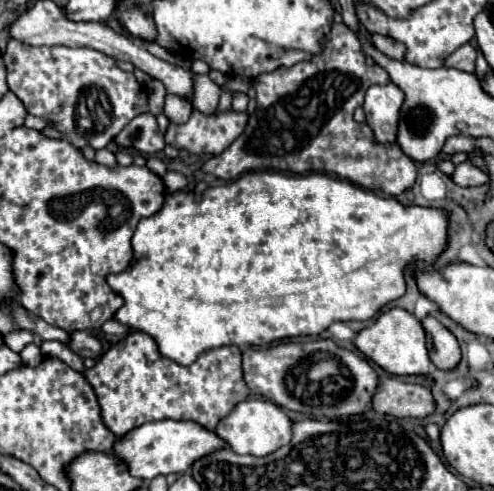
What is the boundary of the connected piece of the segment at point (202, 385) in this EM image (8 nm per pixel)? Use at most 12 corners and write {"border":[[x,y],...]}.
{"border":[[131,331],[83,371],[123,439],[157,419],[207,429],[249,397],[239,347],[179,365]]}

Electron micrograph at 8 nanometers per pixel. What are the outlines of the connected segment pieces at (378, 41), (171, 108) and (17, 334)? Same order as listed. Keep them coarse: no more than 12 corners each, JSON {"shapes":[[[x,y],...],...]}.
{"shapes":[[[373,35],[373,45],[387,57],[403,61],[403,45]],[[165,97],[165,115],[183,125],[193,111],[191,101]],[[13,331],[3,337],[3,343],[13,351],[21,351],[33,343],[31,331]]]}

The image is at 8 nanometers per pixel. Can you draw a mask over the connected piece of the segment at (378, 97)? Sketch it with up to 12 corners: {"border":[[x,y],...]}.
{"border":[[373,85],[365,117],[381,145],[395,143],[403,91]]}

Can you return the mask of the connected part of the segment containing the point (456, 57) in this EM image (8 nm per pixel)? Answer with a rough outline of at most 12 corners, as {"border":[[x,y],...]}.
{"border":[[469,43],[459,47],[445,65],[475,73],[475,51]]}

